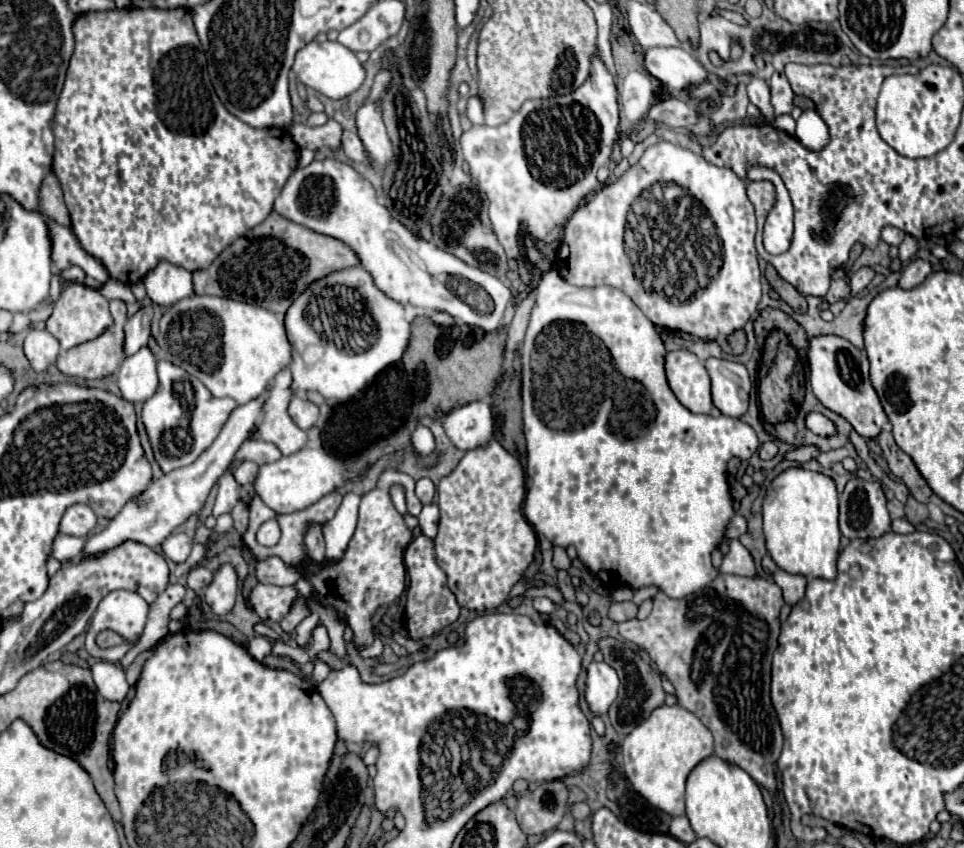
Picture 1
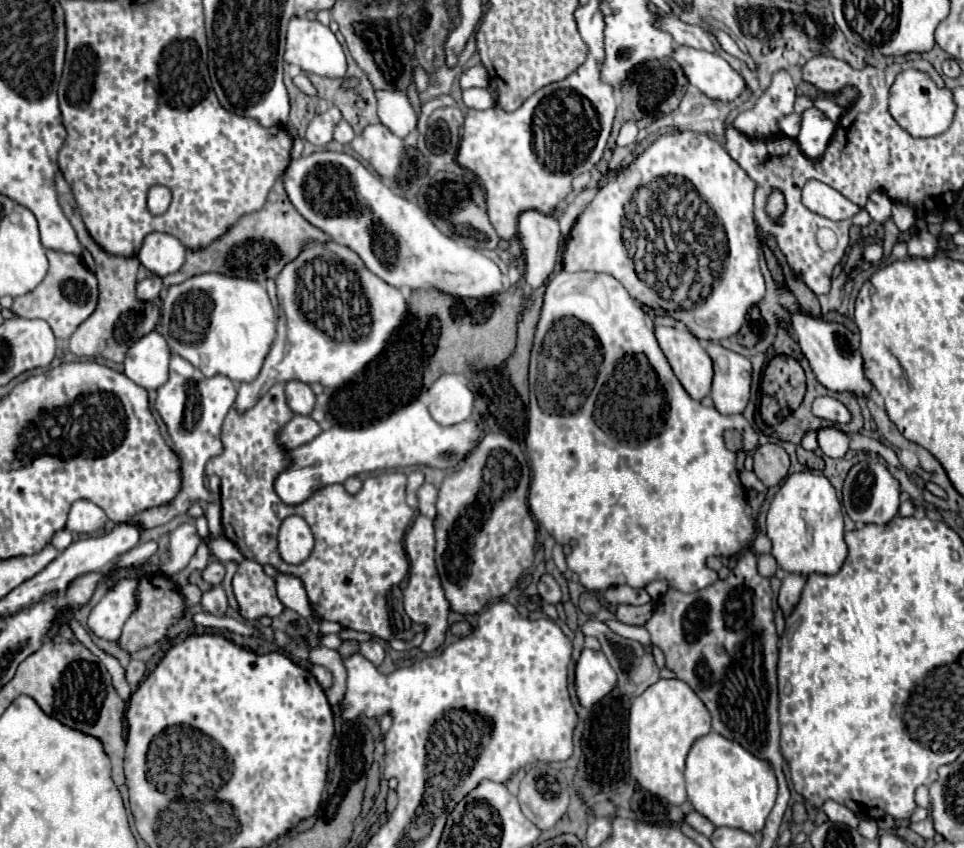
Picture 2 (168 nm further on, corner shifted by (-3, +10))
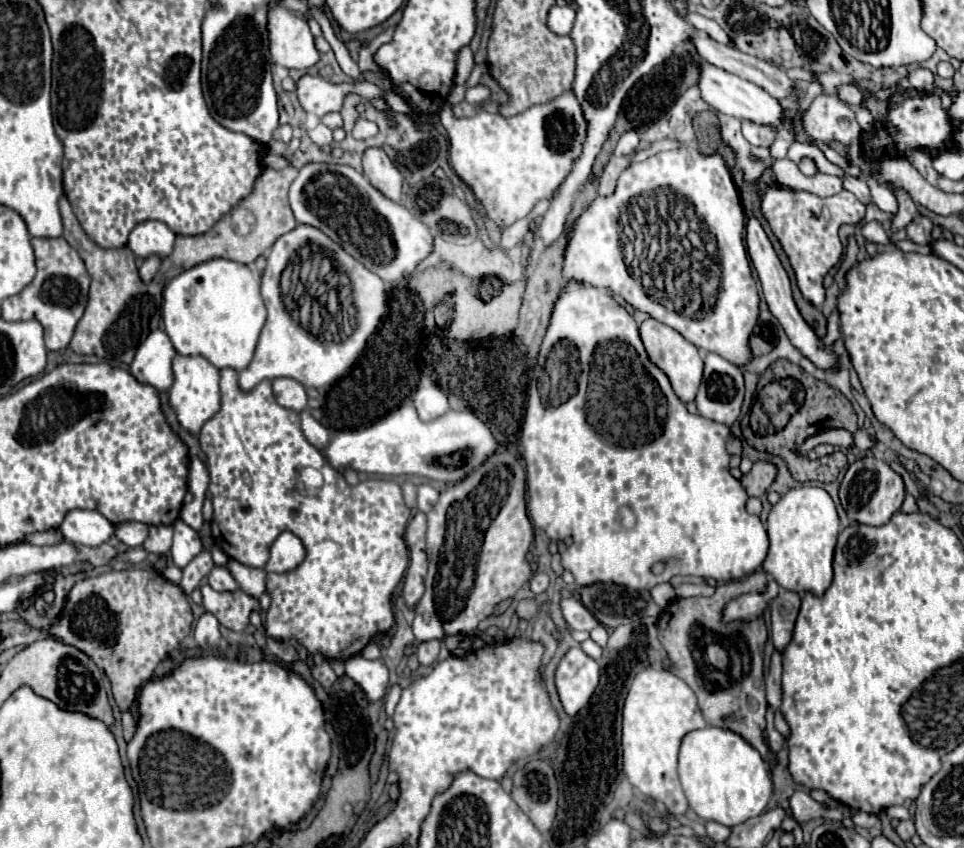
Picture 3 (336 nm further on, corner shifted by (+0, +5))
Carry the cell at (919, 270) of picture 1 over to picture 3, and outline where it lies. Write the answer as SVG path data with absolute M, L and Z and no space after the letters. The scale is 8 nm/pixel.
M919 213L905 229L907 229L907 237L909 237L911 241L915 241L917 245L927 245L927 243L931 241L933 223L931 223L929 217L925 217L925 215L921 215L921 213Z

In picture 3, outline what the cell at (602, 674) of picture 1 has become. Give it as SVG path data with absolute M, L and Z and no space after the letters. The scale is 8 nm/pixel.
M571 647L555 669L555 687L569 717L583 709L599 683L599 665L581 647Z

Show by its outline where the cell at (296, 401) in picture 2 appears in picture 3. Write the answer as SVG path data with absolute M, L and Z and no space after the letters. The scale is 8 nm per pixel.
M287 377L273 379L273 393L281 407L293 409L297 413L301 413L307 407L305 387L295 379L287 379Z

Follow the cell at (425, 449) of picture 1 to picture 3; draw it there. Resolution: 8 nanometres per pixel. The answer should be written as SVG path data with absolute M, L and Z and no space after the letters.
M414 392L371 427L337 433L323 451L329 463L339 473L355 469L375 475L419 475L435 481L457 483L497 451L497 439L473 411L447 411L443 417L425 423L417 417L413 396Z

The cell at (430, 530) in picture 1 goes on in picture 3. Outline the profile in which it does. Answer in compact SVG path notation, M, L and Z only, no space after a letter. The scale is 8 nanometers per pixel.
M423 483L419 487L419 493L417 493L417 507L419 507L419 511L429 513L431 507L437 503L437 499L439 499L439 491L433 489L429 483Z

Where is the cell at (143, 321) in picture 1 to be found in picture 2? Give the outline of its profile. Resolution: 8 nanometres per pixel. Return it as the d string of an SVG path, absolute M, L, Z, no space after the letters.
M150 276L136 286L136 296L140 302L154 302L160 296L160 290L162 290L162 278Z

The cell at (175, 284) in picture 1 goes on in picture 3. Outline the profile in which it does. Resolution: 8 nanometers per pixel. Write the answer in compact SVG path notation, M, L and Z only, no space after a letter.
M147 219L147 223L137 223L129 235L127 247L137 255L137 257L149 257L153 253L167 257L173 251L175 243L175 233L159 221Z

